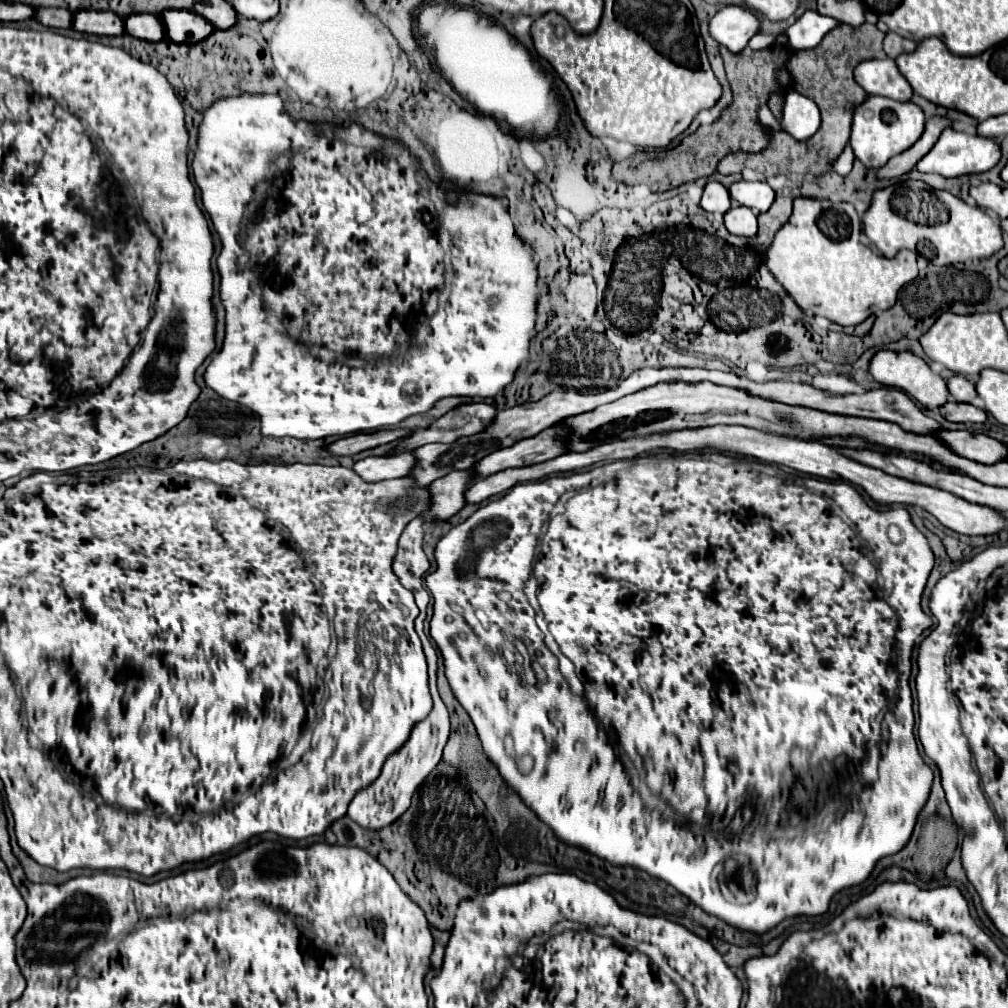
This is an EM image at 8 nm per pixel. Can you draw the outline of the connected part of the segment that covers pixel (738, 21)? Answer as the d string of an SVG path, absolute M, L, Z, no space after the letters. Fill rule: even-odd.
M724 7L710 21L710 35L732 53L742 51L756 33L760 33L760 21L750 7Z

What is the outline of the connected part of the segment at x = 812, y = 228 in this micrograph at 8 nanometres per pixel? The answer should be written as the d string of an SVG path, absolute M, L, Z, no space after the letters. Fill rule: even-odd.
M798 197L794 199L794 213L790 221L776 233L772 247L766 251L766 265L796 301L804 313L822 315L838 325L858 325L874 311L886 311L896 303L898 291L918 275L916 255L902 249L894 259L872 253L870 247L860 245L860 217L850 203L832 203L820 199Z

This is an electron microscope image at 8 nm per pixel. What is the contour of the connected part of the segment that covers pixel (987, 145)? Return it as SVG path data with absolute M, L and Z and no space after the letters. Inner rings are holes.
M948 127L942 131L942 135L936 141L936 145L932 147L932 151L926 153L918 161L916 169L924 171L924 173L938 173L942 177L960 177L960 175L970 175L970 173L984 173L984 171L992 169L1000 161L1000 157L1002 157L1002 149L996 139L980 137L978 133L966 133L966 131Z

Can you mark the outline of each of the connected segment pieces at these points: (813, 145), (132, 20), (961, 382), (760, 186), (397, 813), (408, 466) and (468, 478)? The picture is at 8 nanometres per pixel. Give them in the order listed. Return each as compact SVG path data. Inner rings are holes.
M864 23L860 29L850 29L848 25L840 25L832 31L828 31L818 47L806 49L806 51L796 51L788 61L788 71L790 71L794 89L798 93L810 97L818 105L818 109L822 113L820 129L806 141L796 141L786 131L778 131L778 133L774 133L770 147L764 151L758 153L738 151L738 153L726 155L718 165L718 173L730 175L750 169L750 171L766 175L766 177L774 175L774 173L784 173L784 175L810 173L810 175L818 177L844 151L844 147L850 139L850 125L852 125L854 109L860 103L864 103L864 99L868 97L868 93L854 81L854 67L866 59L886 57L886 53L882 51L882 41L884 41L884 33L878 31L876 25Z
M130 15L126 17L126 33L144 41L162 41L166 39L164 23L158 15Z
M954 375L954 377L948 381L948 389L950 389L952 399L960 403L970 403L976 399L976 395L978 395L976 389L974 389L974 385L972 385L966 377L962 377L962 375Z
M738 181L730 187L730 197L738 205L754 209L754 213L762 213L772 207L776 193L766 181Z
M412 729L412 735L406 741L406 747L402 747L384 763L384 769L378 781L374 781L370 789L362 789L362 793L354 797L354 803L350 803L348 807L348 817L360 827L372 829L372 831L384 829L394 821L398 821L402 813L410 807L410 801L416 789L426 781L426 777L442 761L442 749L448 737L450 737L450 729Z
M402 453L402 457L366 457L354 463L354 471L364 481L384 481L396 477L408 477L416 465L412 453Z
M464 469L464 471L452 471L446 477L434 481L430 485L430 493L434 493L434 509L430 513L424 513L426 521L430 523L434 517L452 517L466 505L466 489L474 483L476 471Z

